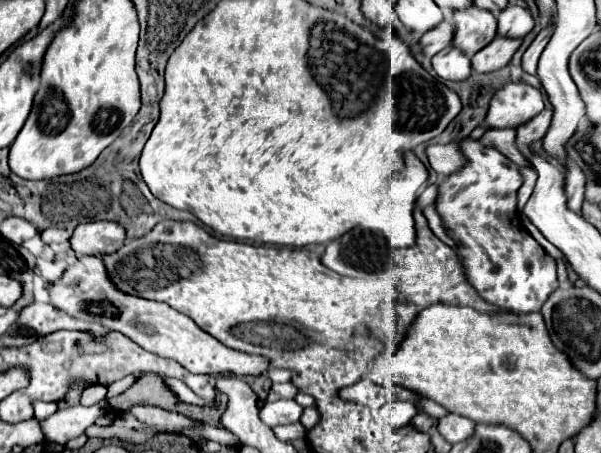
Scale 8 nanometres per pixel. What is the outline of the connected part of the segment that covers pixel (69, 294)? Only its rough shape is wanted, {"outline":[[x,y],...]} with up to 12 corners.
{"outline":[[101,257],[45,289],[55,309],[207,375],[269,369],[167,303],[119,291]]}

